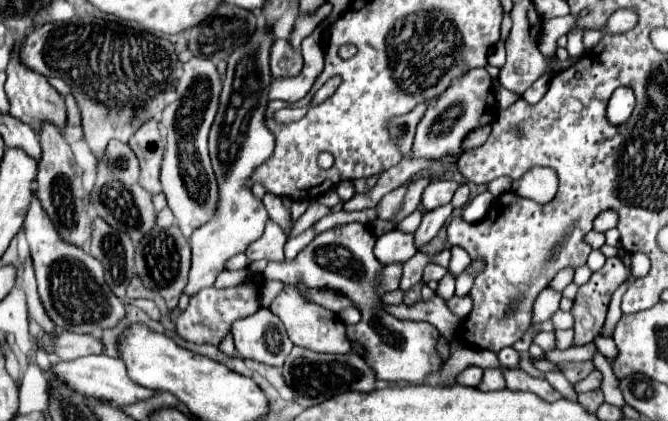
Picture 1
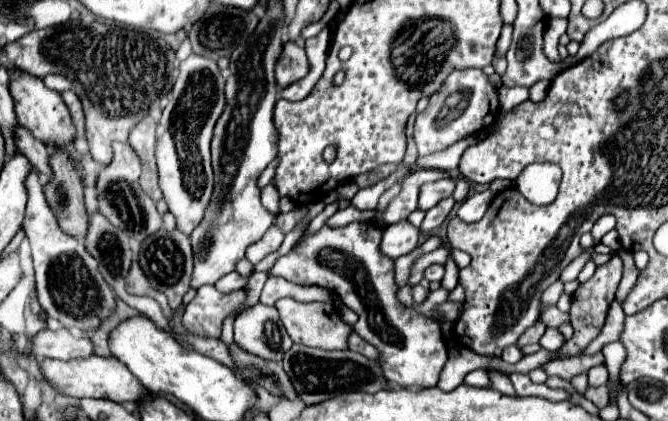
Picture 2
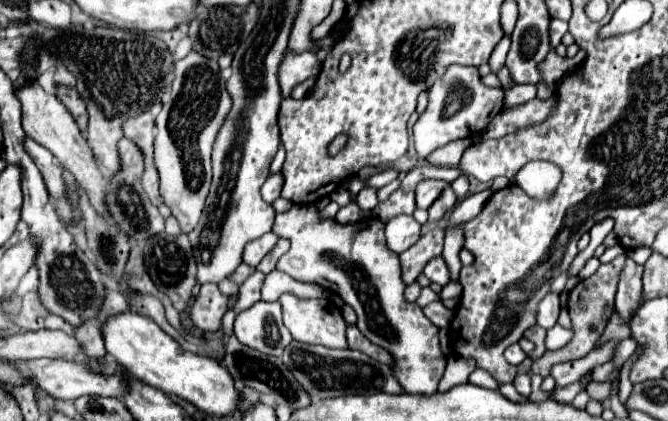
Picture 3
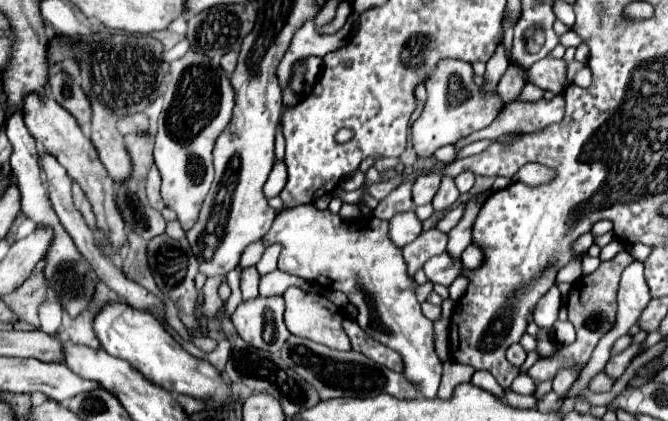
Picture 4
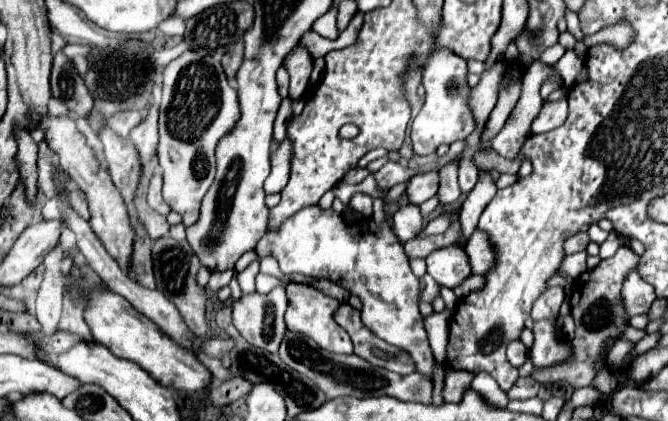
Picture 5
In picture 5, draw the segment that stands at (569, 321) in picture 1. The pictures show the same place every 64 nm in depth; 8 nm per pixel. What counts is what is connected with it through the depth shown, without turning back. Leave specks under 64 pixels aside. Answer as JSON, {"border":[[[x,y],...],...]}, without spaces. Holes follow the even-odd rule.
{"border":[[[548,288],[532,308],[532,320],[554,320],[558,316],[560,304],[564,300],[562,288]]]}

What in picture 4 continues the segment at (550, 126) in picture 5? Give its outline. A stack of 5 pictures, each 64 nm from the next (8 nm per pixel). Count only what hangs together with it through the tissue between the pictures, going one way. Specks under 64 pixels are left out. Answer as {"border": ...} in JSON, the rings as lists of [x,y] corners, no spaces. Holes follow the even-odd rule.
{"border":[[[554,96],[552,100],[534,100],[534,102],[512,102],[502,108],[496,120],[474,134],[460,139],[456,146],[458,149],[482,138],[498,140],[504,134],[518,134],[518,132],[536,132],[546,128],[548,124],[560,120],[564,116],[564,98]]]}

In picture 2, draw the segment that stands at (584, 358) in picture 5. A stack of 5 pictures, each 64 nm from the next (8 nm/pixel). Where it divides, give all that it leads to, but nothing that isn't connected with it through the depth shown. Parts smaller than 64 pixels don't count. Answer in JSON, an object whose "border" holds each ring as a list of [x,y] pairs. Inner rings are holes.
{"border":[[[610,260],[604,266],[598,266],[596,274],[588,282],[578,286],[578,290],[572,296],[572,308],[570,308],[570,324],[574,320],[574,336],[560,348],[560,352],[564,356],[576,356],[580,350],[584,350],[600,334],[604,320],[606,320],[608,306],[614,300],[614,294],[618,290],[620,278],[622,278],[622,260]],[[586,318],[588,318],[588,322],[586,322]]]}

